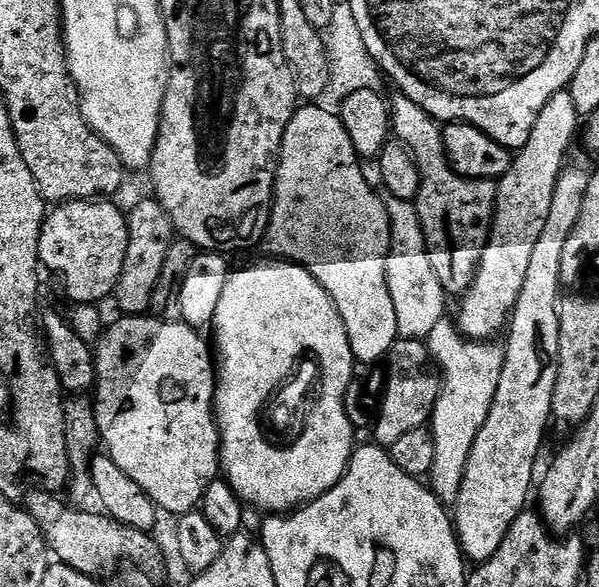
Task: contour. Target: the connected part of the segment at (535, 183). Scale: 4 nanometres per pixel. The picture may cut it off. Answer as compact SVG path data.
M568 89L550 96L550 100L546 100L546 108L542 108L542 112L538 112L538 120L534 120L530 140L526 140L524 147L513 157L512 167L506 171L503 178L499 179L496 187L496 213L492 216L488 243L484 246L480 267L476 270L472 286L459 299L460 311L454 314L456 329L465 338L471 338L474 342L492 340L497 337L496 333L499 330L501 333L507 327L512 309L515 308L518 296L522 292L522 284L526 281L534 244L538 244L538 238L542 236L542 228L546 228L546 216L550 216L550 200L554 200L554 188L558 184L558 176L569 161L568 149L571 148L575 138L577 141L581 126L582 115L574 108L574 100Z

